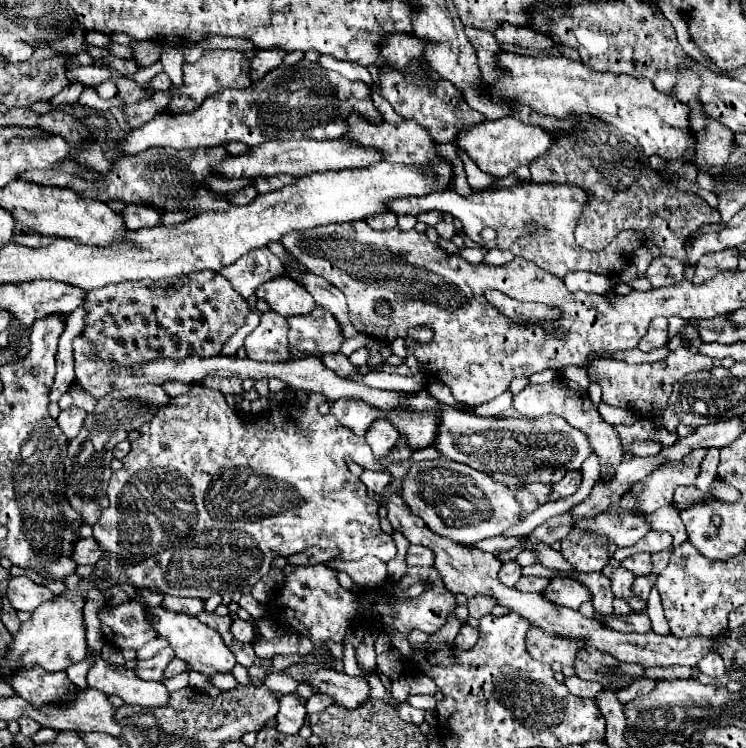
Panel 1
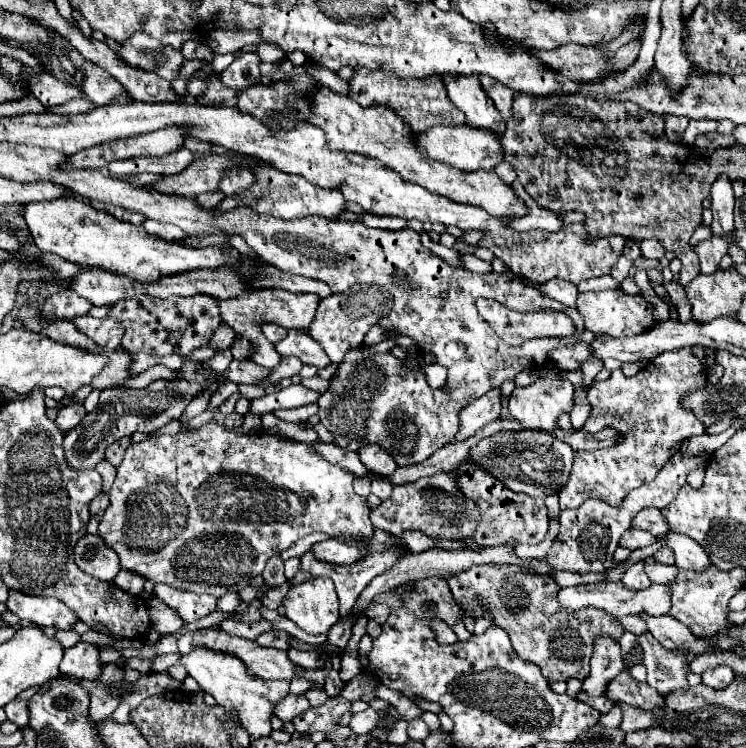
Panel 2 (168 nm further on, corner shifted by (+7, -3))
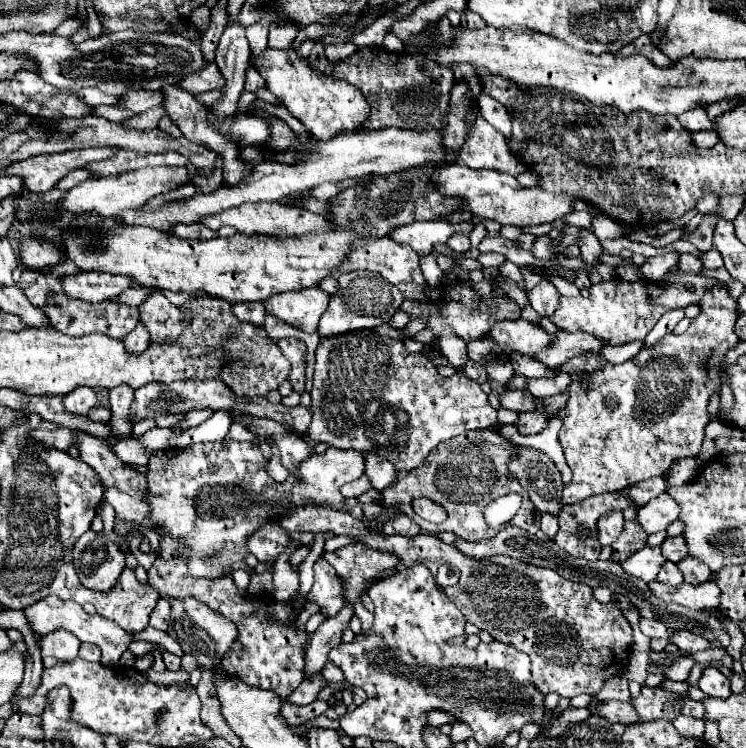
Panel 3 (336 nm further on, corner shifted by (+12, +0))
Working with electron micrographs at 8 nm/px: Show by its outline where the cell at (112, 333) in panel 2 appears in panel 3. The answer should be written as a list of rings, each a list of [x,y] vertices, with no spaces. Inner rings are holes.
[[[24,269],[20,281],[22,281],[22,291],[30,299],[30,303],[36,305],[38,309],[44,309],[52,327],[56,331],[66,333],[66,335],[82,337],[82,335],[90,335],[90,333],[104,333],[104,335],[114,337],[114,339],[116,337],[124,339],[138,325],[138,307],[114,305],[110,301],[102,301],[102,303],[92,305],[92,303],[82,303],[78,299],[66,297],[60,289],[60,279],[54,275],[42,275],[38,271]]]

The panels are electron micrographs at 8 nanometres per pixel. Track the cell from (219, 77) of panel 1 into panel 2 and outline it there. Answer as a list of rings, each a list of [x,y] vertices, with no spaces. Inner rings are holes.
[[[217,74],[209,76],[209,78],[207,78],[207,82],[209,82],[207,94],[201,98],[201,102],[199,102],[199,104],[213,104],[213,102],[221,102],[221,100],[231,98],[233,94],[237,94],[235,90],[229,90],[227,86],[223,86],[223,84],[221,84],[221,80],[217,78]]]

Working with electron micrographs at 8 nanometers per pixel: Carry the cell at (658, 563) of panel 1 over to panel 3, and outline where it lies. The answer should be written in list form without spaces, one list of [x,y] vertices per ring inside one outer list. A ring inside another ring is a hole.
[[[682,535],[666,539],[666,541],[662,543],[660,549],[662,549],[664,557],[666,557],[668,561],[674,561],[674,563],[678,563],[678,561],[688,553],[688,549],[686,549],[686,541],[684,541]]]

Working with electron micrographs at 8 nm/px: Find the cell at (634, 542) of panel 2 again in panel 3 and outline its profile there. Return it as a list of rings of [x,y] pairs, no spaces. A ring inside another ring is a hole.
[[[620,511],[608,513],[598,521],[598,537],[602,545],[612,545],[624,531],[624,517]]]

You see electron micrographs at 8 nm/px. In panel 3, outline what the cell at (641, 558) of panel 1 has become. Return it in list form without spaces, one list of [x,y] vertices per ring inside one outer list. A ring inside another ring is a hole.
[[[666,561],[658,571],[658,581],[668,583],[668,585],[680,585],[684,579],[682,579],[682,573],[680,573],[678,565],[672,563],[672,561]]]

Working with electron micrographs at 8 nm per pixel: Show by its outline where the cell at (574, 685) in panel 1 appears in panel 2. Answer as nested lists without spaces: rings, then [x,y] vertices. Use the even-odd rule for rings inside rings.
[[[581,692],[577,698],[583,700],[583,702],[587,702],[587,704],[593,706],[595,710],[599,710],[601,714],[607,714],[607,712],[613,708],[613,700],[609,700],[607,696],[599,696],[599,698],[595,698],[595,696],[585,696],[585,692]]]

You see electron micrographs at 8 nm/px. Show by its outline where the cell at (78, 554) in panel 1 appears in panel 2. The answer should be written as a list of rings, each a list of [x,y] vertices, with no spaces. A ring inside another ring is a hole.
[[[85,534],[75,544],[75,564],[101,582],[113,582],[121,570],[119,556],[101,540],[99,534]]]

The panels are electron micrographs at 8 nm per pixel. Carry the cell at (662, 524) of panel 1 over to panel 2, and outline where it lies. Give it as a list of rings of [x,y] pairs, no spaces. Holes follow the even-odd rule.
[[[667,532],[667,546],[673,548],[675,564],[683,570],[703,572],[711,564],[705,550],[695,540],[689,540],[689,536],[681,536],[677,532]]]

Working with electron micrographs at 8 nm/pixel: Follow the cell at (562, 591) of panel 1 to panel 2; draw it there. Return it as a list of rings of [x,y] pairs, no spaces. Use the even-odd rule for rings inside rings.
[[[601,582],[601,584],[579,584],[571,588],[563,588],[559,592],[559,602],[565,608],[581,610],[581,608],[599,608],[613,616],[625,616],[625,614],[647,614],[647,616],[663,616],[671,608],[671,590],[665,584],[651,584],[645,590],[631,590],[623,582]]]

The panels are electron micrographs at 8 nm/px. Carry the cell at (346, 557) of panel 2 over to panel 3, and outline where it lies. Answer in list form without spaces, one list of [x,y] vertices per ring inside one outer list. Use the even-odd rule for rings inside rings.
[[[352,543],[352,545],[340,547],[336,551],[324,551],[322,557],[338,571],[338,575],[342,579],[346,579],[348,591],[344,591],[344,599],[354,605],[356,615],[362,621],[362,629],[370,631],[374,615],[370,615],[370,611],[366,611],[362,605],[358,605],[360,603],[358,593],[370,581],[374,581],[384,569],[398,567],[400,565],[398,557],[394,557],[392,553],[374,551],[360,543]]]

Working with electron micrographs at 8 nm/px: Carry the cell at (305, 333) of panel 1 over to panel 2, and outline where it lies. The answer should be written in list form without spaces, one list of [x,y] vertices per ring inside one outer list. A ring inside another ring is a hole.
[[[355,284],[347,292],[339,292],[323,298],[319,304],[317,316],[313,324],[307,328],[307,332],[313,336],[313,340],[317,340],[325,348],[329,360],[333,364],[339,364],[349,348],[363,344],[365,334],[383,316],[387,316],[391,308],[393,308],[393,296],[389,294],[389,290],[381,286],[371,286],[371,284]]]

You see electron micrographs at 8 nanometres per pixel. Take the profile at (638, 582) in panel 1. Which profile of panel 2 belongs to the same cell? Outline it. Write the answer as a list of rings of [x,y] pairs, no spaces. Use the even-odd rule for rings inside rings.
[[[639,560],[633,566],[629,566],[621,578],[621,582],[629,588],[647,588],[651,584],[649,576],[645,574],[645,562]]]

